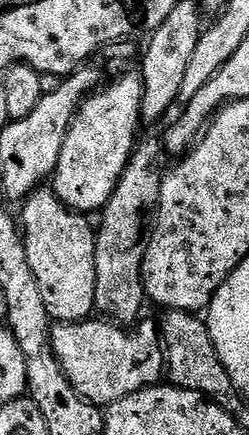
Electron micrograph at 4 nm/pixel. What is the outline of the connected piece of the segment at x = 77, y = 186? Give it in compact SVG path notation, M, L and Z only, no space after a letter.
M140 73L124 74L117 76L122 78L113 83L102 85L81 103L69 126L67 140L63 140L63 152L59 152L59 164L51 179L51 188L61 203L72 210L100 212L105 209L138 141L137 126L142 125L143 84Z

